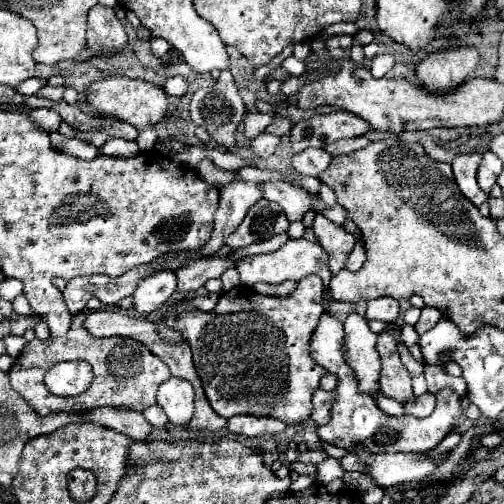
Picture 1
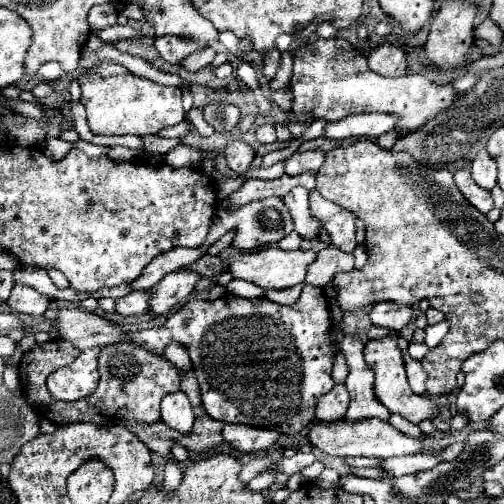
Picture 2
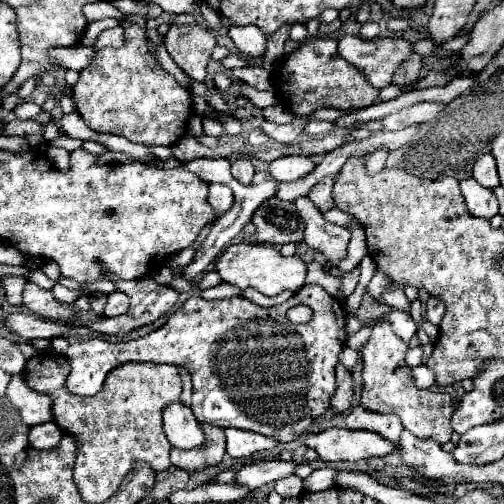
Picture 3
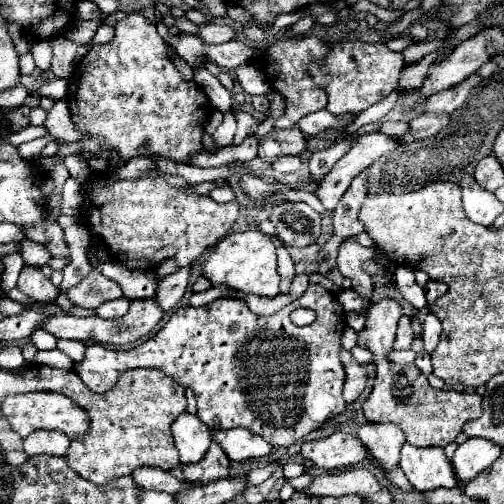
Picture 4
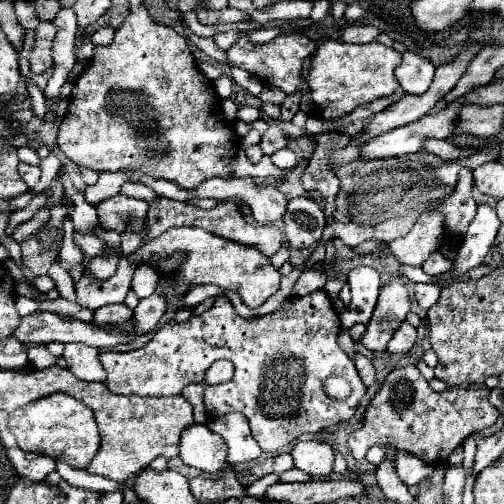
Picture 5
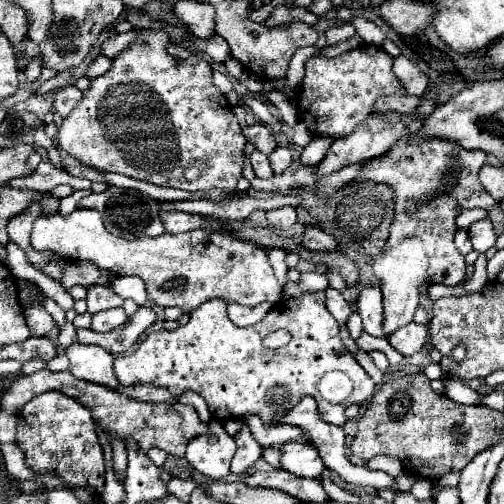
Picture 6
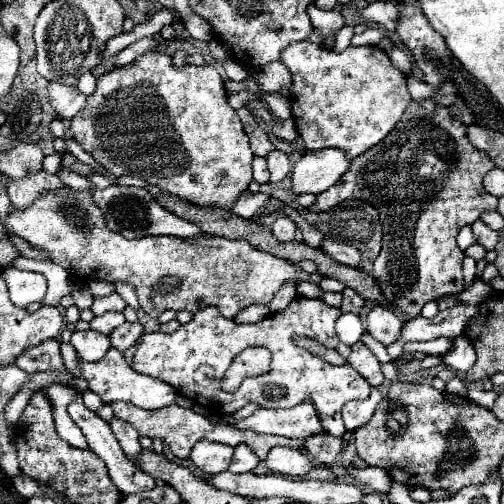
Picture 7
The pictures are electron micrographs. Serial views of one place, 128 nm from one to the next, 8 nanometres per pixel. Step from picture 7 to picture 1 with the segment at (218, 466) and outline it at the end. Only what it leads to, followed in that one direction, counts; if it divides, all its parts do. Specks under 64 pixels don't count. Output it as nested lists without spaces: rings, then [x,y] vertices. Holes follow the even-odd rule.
[[[168,378],[158,388],[158,404],[164,408],[170,422],[182,426],[188,424],[194,412],[194,392],[186,380]]]

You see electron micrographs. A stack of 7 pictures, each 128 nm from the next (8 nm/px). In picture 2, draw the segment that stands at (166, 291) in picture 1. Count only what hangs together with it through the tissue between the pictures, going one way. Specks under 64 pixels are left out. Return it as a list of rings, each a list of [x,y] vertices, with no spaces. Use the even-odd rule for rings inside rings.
[[[134,290],[124,298],[116,300],[116,312],[122,316],[130,316],[130,314],[146,314],[150,312],[150,298],[152,298],[152,290]]]

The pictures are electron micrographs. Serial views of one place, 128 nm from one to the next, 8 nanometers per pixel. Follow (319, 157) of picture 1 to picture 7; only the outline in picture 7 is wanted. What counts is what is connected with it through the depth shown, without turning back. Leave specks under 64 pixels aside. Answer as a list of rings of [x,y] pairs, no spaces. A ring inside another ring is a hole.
[[[274,150],[266,156],[268,160],[268,170],[270,170],[270,182],[280,182],[286,178],[286,174],[290,172],[290,162],[288,162],[288,156],[286,152],[280,152],[280,150]]]

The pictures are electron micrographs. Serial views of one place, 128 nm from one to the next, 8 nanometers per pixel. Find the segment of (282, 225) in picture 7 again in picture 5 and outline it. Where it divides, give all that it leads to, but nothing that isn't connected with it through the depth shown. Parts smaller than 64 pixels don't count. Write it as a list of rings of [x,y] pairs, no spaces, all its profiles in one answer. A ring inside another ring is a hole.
[[[212,178],[204,181],[196,189],[186,190],[174,184],[174,198],[170,190],[170,198],[185,202],[191,198],[218,198],[218,200],[228,200],[228,198],[240,198],[246,202],[246,206],[252,210],[252,216],[256,222],[272,222],[280,220],[288,196],[280,192],[274,184],[268,186],[258,186],[252,178]]]

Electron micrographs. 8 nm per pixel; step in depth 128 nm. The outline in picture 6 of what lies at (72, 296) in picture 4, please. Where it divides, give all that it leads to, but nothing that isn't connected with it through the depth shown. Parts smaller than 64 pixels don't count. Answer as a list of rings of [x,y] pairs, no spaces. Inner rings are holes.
[[[98,284],[88,286],[86,302],[88,302],[88,312],[90,314],[122,306],[122,298],[110,286],[98,286]]]

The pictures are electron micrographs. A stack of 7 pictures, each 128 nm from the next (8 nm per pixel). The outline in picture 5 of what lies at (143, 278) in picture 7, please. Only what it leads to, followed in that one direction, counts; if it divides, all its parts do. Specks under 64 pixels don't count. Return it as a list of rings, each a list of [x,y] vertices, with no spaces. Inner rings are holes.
[[[180,226],[180,228],[172,228],[172,230],[164,232],[164,236],[146,242],[130,258],[130,262],[136,266],[150,264],[150,258],[154,254],[168,256],[174,250],[182,250],[188,254],[186,262],[176,272],[178,274],[178,288],[176,288],[178,292],[188,292],[192,286],[198,286],[198,284],[214,284],[214,286],[220,286],[224,290],[236,290],[248,308],[258,308],[280,286],[278,268],[274,268],[272,260],[268,256],[264,256],[260,250],[246,246],[246,244],[240,244],[240,242],[224,240],[220,236],[212,236],[210,232],[196,228],[196,226]],[[74,232],[74,242],[78,244],[78,248],[88,254],[88,256],[98,256],[104,252],[104,244],[94,236],[94,232],[88,232],[86,236]]]

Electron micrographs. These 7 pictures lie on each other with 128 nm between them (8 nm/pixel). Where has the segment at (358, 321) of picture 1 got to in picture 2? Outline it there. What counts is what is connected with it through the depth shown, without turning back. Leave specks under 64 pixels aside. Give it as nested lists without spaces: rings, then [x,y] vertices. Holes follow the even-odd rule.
[[[350,336],[350,342],[342,342],[340,352],[348,364],[346,388],[350,392],[350,408],[346,412],[346,420],[362,420],[362,418],[380,418],[388,420],[388,408],[376,400],[372,392],[372,368],[368,368],[364,360],[364,340],[360,336]]]

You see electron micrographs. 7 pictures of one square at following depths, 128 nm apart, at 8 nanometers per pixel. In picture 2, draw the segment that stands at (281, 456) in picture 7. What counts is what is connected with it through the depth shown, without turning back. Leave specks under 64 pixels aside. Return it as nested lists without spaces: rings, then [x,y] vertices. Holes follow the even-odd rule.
[[[336,420],[332,424],[320,424],[312,426],[308,432],[310,444],[324,450],[332,456],[374,456],[374,458],[390,458],[390,456],[406,456],[406,454],[420,454],[424,446],[426,436],[404,436],[392,428],[392,424],[384,420],[354,420],[348,424],[348,420]]]

